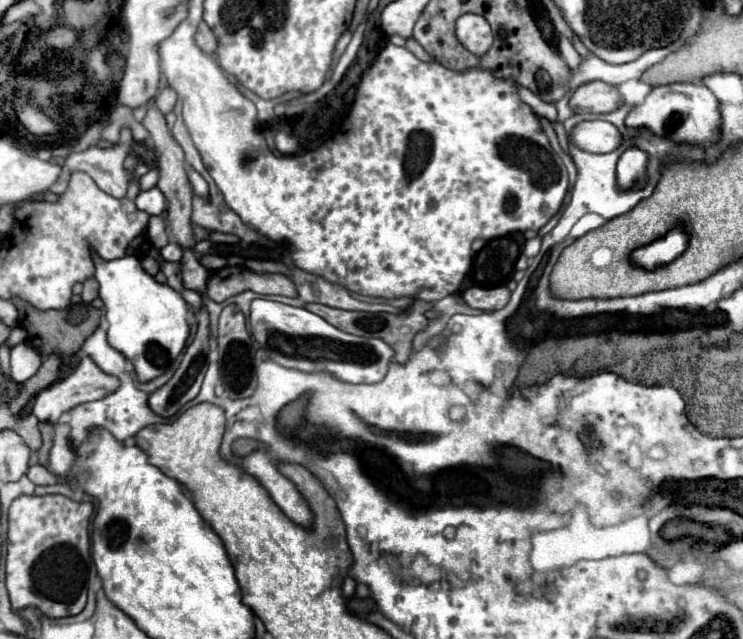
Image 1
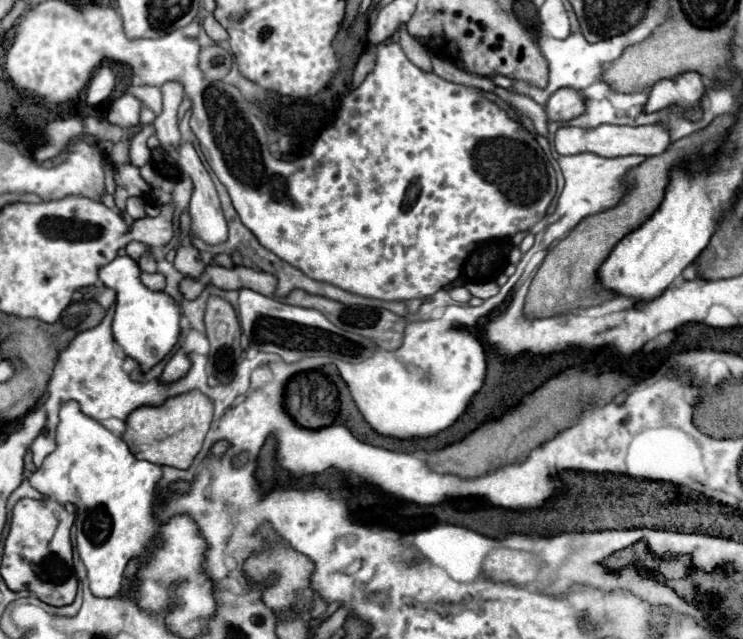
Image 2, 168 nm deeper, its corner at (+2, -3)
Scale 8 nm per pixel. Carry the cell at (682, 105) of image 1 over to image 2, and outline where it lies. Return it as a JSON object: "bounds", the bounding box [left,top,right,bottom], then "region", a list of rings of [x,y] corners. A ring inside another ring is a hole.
{"bounds":[645,72,705,120],"region":[[[683,72],[675,78],[665,78],[653,84],[649,100],[645,104],[645,112],[657,112],[667,104],[679,104],[685,108],[685,116],[689,120],[701,118],[701,96],[705,94],[703,78],[697,72]]]}

